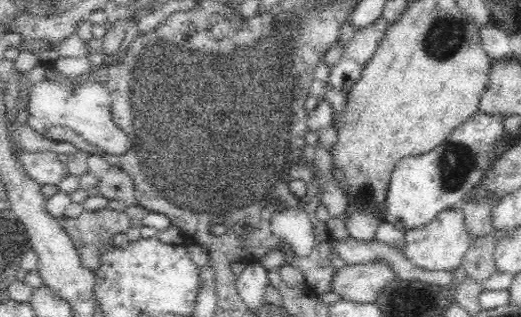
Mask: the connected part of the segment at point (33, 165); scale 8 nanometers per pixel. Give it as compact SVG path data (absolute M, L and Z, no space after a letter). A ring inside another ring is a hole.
M22 152L21 165L27 175L41 187L44 185L57 186L61 180L70 176L68 165L57 159L54 152L36 153L28 155Z

